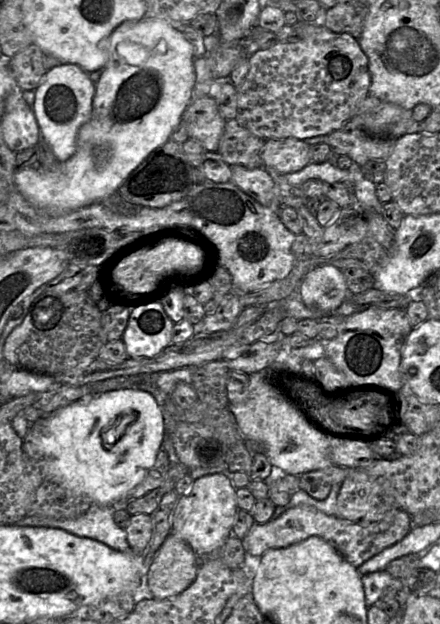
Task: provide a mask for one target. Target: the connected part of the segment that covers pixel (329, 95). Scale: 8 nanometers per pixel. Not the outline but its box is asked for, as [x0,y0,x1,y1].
[237,20,371,140]

